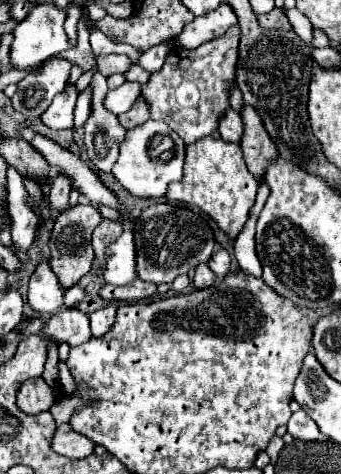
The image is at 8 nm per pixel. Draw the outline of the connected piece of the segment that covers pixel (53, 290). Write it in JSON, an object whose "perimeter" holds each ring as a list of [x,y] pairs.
{"perimeter":[[[41,261],[31,275],[27,299],[37,313],[57,313],[63,307],[65,291],[67,289],[59,285],[55,273],[51,273],[49,261]]]}

